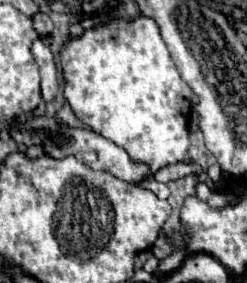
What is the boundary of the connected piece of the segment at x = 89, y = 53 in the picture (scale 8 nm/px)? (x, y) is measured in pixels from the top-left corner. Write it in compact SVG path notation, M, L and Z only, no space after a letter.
M140 16L130 22L112 20L104 26L96 26L94 30L86 30L82 38L72 38L62 48L62 64L66 78L64 96L76 116L96 134L122 146L134 160L148 164L152 172L176 164L186 156L186 150L190 146L188 118L192 108L192 90L180 78L152 18Z

